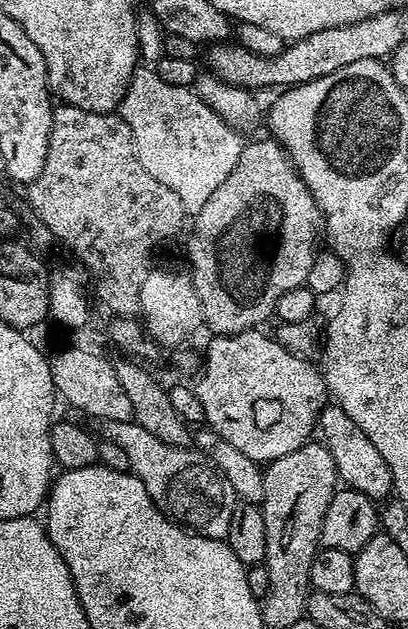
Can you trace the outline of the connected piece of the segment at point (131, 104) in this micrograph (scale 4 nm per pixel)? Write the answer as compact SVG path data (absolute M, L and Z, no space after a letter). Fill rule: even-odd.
M139 66L134 69L128 90L124 94L120 105L120 115L124 122L132 130L132 138L136 146L136 154L140 158L140 166L156 178L156 182L164 182L168 190L180 198L183 203L183 210L186 214L196 214L208 198L212 198L212 193L220 187L220 182L232 174L232 166L240 158L244 147L243 133L237 128L233 128L201 95L194 93L193 87L181 88L180 86L168 86L168 82L163 82L153 67Z

